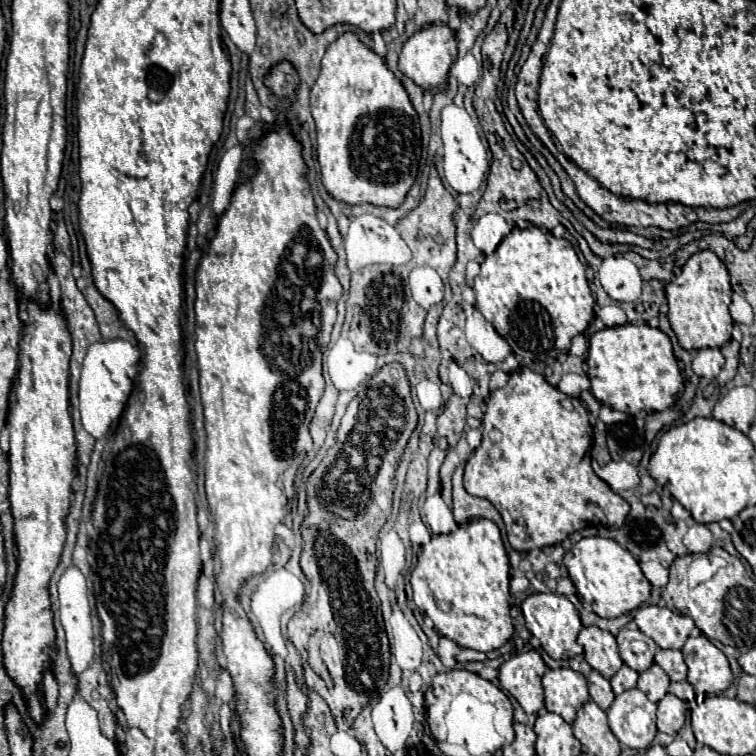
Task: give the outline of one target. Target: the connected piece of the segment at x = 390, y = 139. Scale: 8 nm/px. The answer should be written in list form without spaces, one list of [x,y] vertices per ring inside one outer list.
[[[354,31],[342,33],[326,49],[322,71],[310,91],[310,109],[316,121],[318,161],[322,167],[322,183],[326,191],[342,203],[374,203],[398,207],[416,179],[422,137],[418,113],[412,107],[410,95],[402,81],[390,71],[386,59],[380,57],[374,49],[366,47]]]

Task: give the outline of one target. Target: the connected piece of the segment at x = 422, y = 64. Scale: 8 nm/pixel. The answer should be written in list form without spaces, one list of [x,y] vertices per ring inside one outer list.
[[[432,23],[420,31],[416,31],[408,41],[404,43],[400,51],[400,71],[408,77],[412,77],[424,91],[438,91],[446,87],[446,75],[450,65],[454,63],[458,53],[458,43],[452,33],[452,29],[446,23]]]

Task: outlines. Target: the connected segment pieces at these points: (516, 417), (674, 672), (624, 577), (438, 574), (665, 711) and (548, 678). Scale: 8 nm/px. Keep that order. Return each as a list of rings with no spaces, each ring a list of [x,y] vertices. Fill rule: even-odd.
[[[520,367],[518,371],[510,373],[510,379],[504,387],[490,393],[482,427],[482,445],[466,463],[464,487],[470,495],[484,497],[498,509],[506,525],[508,541],[516,551],[558,545],[570,533],[590,523],[600,523],[614,529],[622,527],[626,515],[630,513],[630,505],[592,471],[592,427],[588,423],[588,409],[580,399],[562,393],[558,387],[552,387],[540,373],[530,371],[528,367]],[[492,429],[500,431],[500,441],[492,441]]]
[[[658,651],[656,653],[656,665],[664,669],[664,673],[670,677],[670,681],[684,681],[686,679],[686,663],[680,651]]]
[[[584,537],[566,555],[564,567],[576,587],[578,597],[600,617],[620,617],[638,609],[650,599],[650,581],[644,577],[638,561],[612,539]]]
[[[472,519],[462,523],[456,531],[448,535],[432,535],[418,555],[418,563],[410,577],[414,603],[432,621],[438,633],[456,641],[460,647],[476,651],[500,649],[514,633],[510,619],[510,561],[500,537],[500,529],[488,519]]]
[[[666,695],[658,701],[658,713],[656,713],[656,723],[658,723],[658,731],[668,733],[668,735],[676,735],[680,731],[680,727],[686,721],[686,703],[682,699],[678,699],[676,695]]]
[[[570,667],[550,669],[542,677],[542,687],[546,709],[560,715],[566,723],[572,723],[576,719],[576,711],[590,701],[584,675],[572,671]]]

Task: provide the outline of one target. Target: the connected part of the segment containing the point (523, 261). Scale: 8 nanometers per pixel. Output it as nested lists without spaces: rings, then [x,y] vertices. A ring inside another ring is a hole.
[[[514,227],[512,233],[498,245],[496,253],[486,255],[472,289],[476,293],[476,309],[508,341],[512,353],[522,365],[530,365],[534,361],[552,363],[560,353],[568,351],[572,337],[584,333],[594,317],[594,297],[588,287],[584,265],[580,263],[572,243],[538,227]]]

